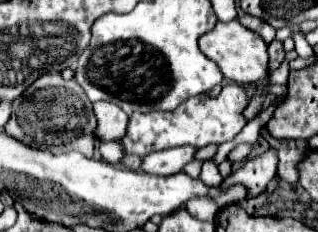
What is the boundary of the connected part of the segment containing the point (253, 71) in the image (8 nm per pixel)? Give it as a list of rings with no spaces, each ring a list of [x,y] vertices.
[[[231,20],[227,24],[217,22],[217,26],[211,32],[207,32],[199,38],[199,48],[207,58],[217,62],[217,66],[221,68],[225,78],[233,80],[239,86],[257,84],[269,76],[269,54],[267,54],[265,40],[259,34],[247,30],[237,20]]]

